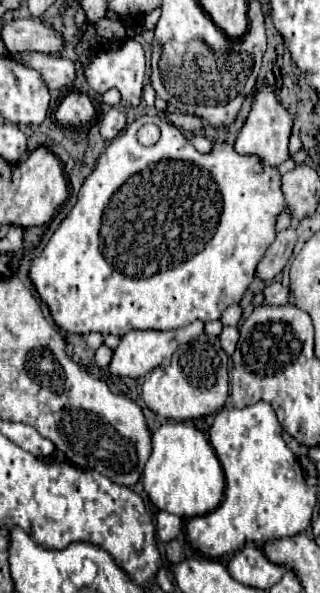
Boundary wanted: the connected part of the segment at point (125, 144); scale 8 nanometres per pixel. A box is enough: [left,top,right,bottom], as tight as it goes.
[28,116,286,338]

